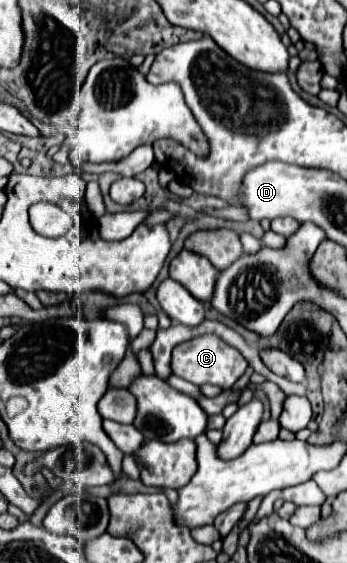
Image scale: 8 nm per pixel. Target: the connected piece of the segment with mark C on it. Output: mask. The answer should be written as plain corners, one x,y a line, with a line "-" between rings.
206,334
206,336
192,338
188,342
182,342
172,352
172,372
196,386
214,384
214,386
220,386
222,390
228,390
246,372
246,368
248,368
248,362
244,360
244,356
214,334

